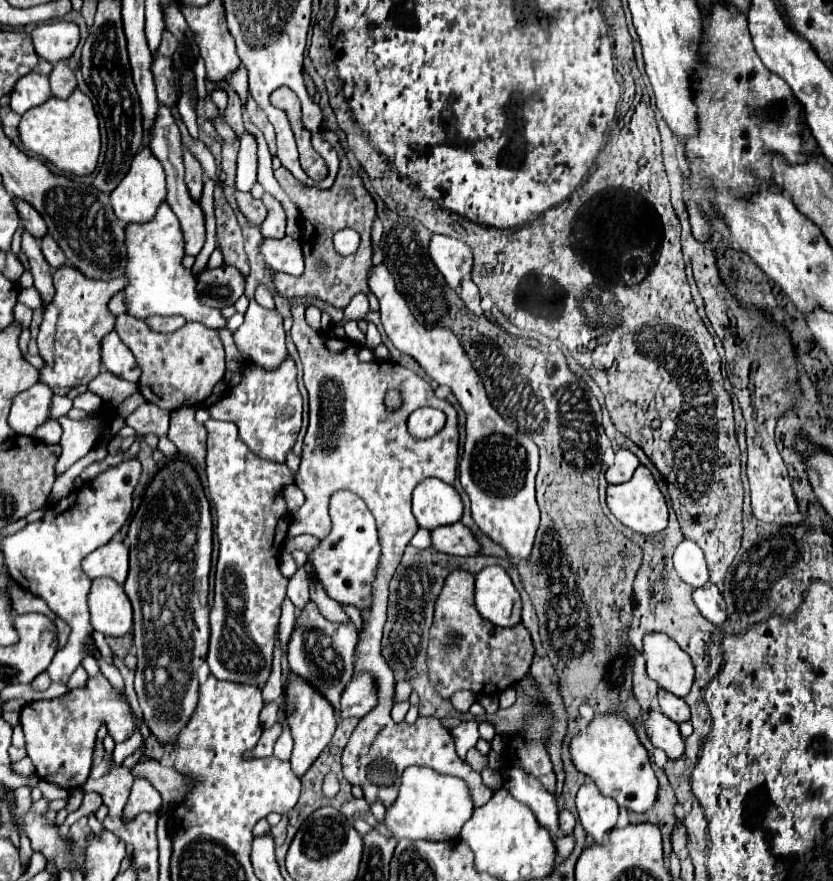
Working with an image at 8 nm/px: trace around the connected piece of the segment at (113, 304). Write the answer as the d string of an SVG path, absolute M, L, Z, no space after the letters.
M123 291L118 292L112 297L108 307L109 310L115 314L115 316L119 316L119 314L127 312L125 305L125 295Z

